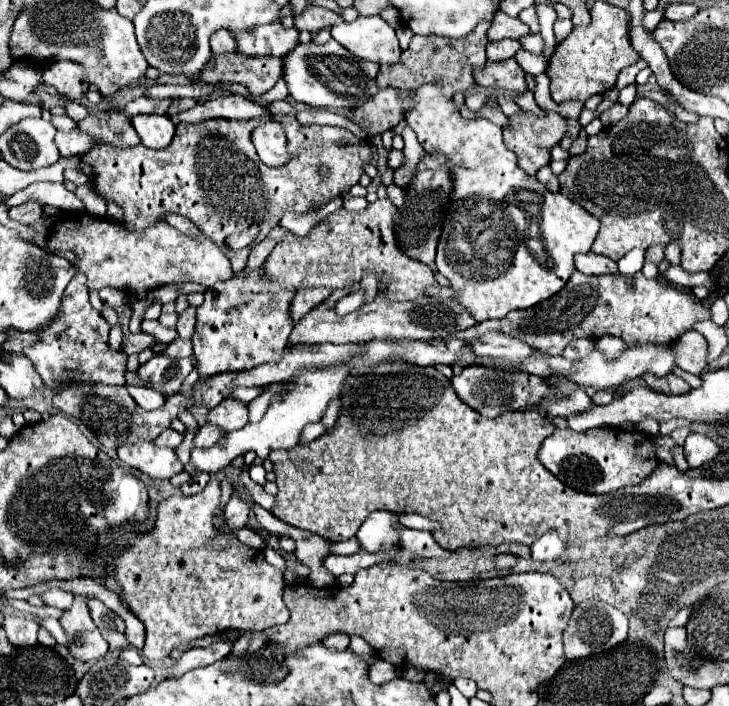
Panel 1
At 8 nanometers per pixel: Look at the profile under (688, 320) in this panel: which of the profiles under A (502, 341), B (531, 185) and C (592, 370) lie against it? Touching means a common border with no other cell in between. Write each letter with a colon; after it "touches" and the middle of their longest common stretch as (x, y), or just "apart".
A: touches (508, 335)
B: touches (533, 305)
C: touches (650, 343)

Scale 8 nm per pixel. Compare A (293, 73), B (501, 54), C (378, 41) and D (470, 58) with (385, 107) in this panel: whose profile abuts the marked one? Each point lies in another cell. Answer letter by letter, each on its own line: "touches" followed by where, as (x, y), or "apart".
A: touches (367, 99)
B: apart
C: apart
D: touches (394, 87)

